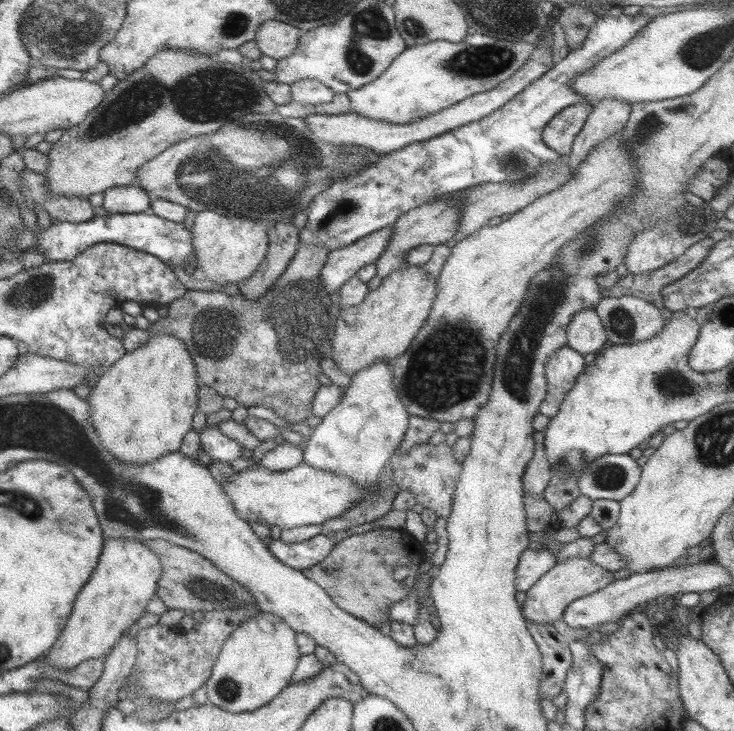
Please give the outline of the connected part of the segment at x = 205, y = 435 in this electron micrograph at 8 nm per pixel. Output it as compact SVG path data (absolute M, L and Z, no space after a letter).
M205 425L197 433L200 450L205 452L212 461L215 460L215 462L223 462L223 464L229 465L232 460L241 456L242 446L227 438L225 434L221 434L216 425Z

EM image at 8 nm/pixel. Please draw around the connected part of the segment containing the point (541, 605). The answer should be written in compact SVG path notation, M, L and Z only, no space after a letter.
M567 557L556 562L545 574L541 575L525 592L521 607L524 619L534 624L550 624L561 619L563 610L576 598L597 592L613 580L613 575L589 561L589 557Z

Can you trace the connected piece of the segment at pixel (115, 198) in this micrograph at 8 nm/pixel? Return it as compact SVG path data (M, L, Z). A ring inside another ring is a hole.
M135 184L121 187L111 187L103 193L103 210L105 212L117 214L133 214L149 212L151 206L151 196L145 194Z

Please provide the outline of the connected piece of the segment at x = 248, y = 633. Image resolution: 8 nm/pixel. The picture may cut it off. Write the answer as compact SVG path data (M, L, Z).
M260 611L237 626L223 641L205 681L206 702L237 714L255 710L275 698L288 685L300 657L295 635L279 618Z

